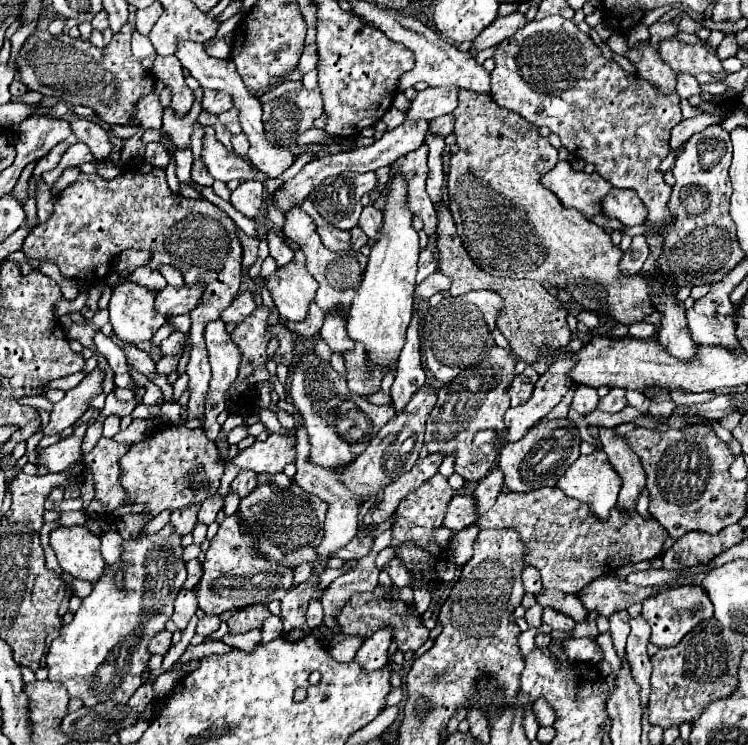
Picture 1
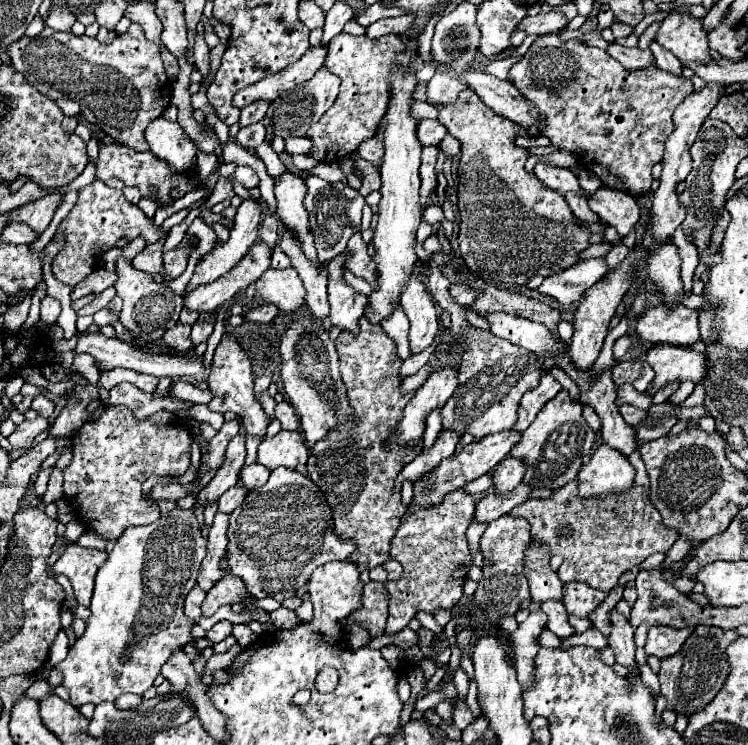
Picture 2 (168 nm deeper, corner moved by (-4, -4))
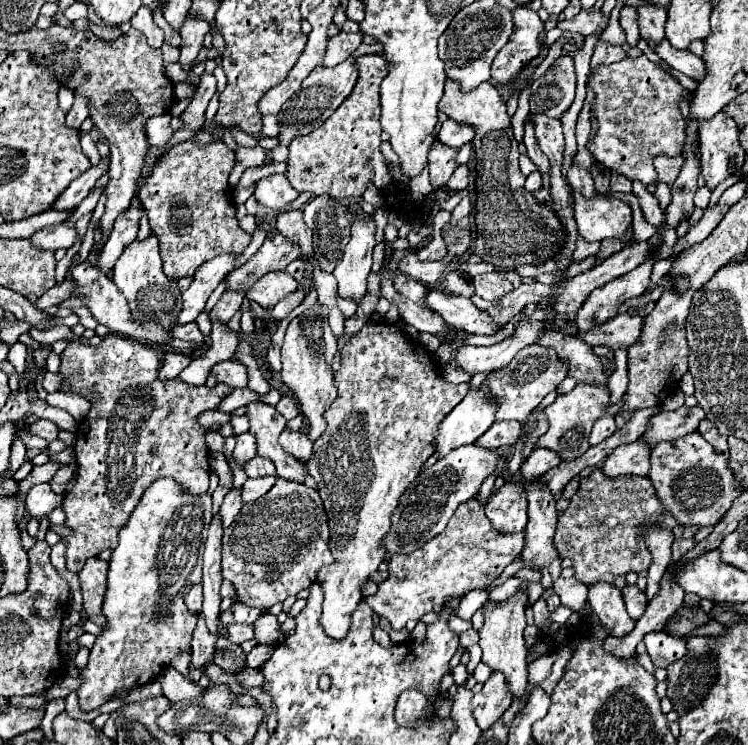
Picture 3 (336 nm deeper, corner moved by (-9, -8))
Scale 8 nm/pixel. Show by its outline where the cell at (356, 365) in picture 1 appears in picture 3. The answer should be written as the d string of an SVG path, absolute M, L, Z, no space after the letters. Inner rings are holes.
M367 323L361 331L357 331L355 335L351 335L343 349L339 351L341 353L341 369L335 373L335 387L337 387L337 399L333 401L333 405L325 411L325 421L327 421L327 429L325 433L313 443L313 455L311 459L307 461L307 469L309 473L315 477L315 481L319 483L319 497L325 505L325 513L327 513L327 519L329 519L329 551L331 555L335 557L335 563L327 565L327 567L321 567L319 573L317 573L317 583L321 585L323 589L323 615L319 619L319 625L323 627L325 635L339 641L347 635L349 627L351 627L351 615L353 611L357 609L359 601L361 601L361 585L367 581L369 573L371 571L377 571L377 567L385 561L385 549L381 547L381 539L385 537L385 531L389 531L389 521L391 521L391 513L395 511L397 503L399 503L399 497L403 495L405 487L419 475L421 471L421 465L433 455L433 447L435 447L435 437L439 435L439 423L451 413L451 409L467 395L469 391L469 385L467 383L461 383L461 385L453 385L453 383L447 383L445 379L439 377L437 373L437 365L435 365L435 359L433 355L427 351L427 349L415 349L407 337L403 337L393 325L387 325L387 323Z

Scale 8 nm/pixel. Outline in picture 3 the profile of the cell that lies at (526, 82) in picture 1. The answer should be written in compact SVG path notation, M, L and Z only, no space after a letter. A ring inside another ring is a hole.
M645 55L597 67L597 71L589 75L589 87L593 87L597 95L593 111L599 123L597 137L587 145L591 155L627 179L639 179L643 185L653 183L653 179L657 179L653 155L681 155L685 147L685 121L677 103L689 99L689 91Z

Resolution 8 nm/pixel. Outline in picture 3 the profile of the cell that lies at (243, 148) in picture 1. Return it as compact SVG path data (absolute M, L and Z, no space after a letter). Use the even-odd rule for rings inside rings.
M265 115L263 117L263 135L267 137L277 137L279 135L279 119L277 115Z

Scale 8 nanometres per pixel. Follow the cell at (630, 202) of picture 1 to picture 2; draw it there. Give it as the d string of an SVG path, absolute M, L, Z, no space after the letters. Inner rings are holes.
M600 187L590 199L588 205L592 211L608 225L616 227L618 233L624 237L628 235L640 221L640 207L638 201L620 191L612 191L608 187Z

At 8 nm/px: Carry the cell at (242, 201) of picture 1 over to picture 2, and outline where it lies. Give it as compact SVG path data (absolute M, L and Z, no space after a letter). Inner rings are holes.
M254 197L244 199L236 211L230 239L226 243L218 243L214 251L196 265L188 289L212 283L214 279L228 273L248 253L250 245L258 239L262 217L264 217L264 205L260 203L260 199Z

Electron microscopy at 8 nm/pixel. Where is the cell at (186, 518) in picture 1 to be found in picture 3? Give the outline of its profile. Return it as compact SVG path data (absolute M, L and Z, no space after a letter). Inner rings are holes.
M251 433L237 435L237 447L235 447L235 451L233 451L233 459L235 459L239 465L245 465L255 453L257 453L255 437L253 437Z

